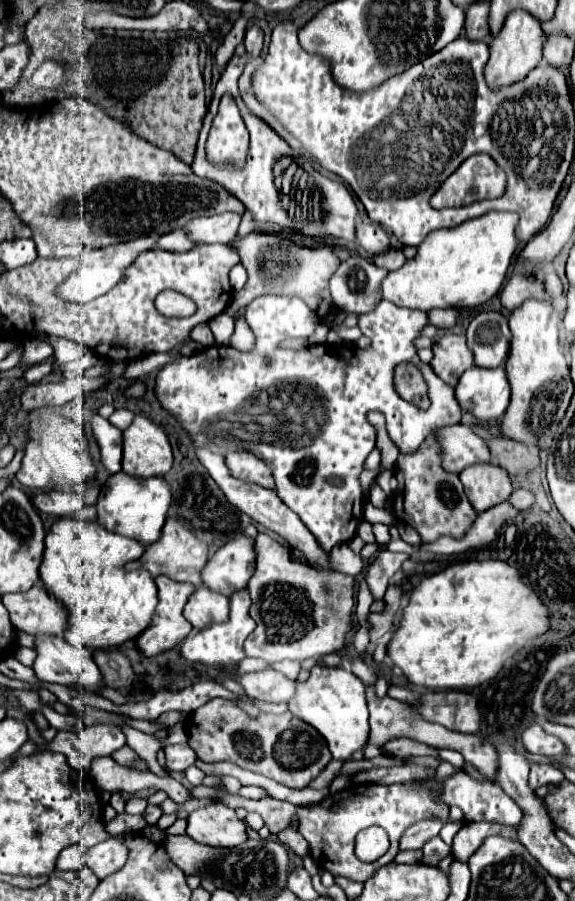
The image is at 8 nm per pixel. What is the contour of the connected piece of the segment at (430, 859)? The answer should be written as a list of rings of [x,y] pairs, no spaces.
[[[440,836],[432,838],[430,842],[426,842],[422,850],[424,850],[422,864],[426,864],[426,866],[438,866],[442,858],[450,856],[450,846],[446,842],[442,842]]]

